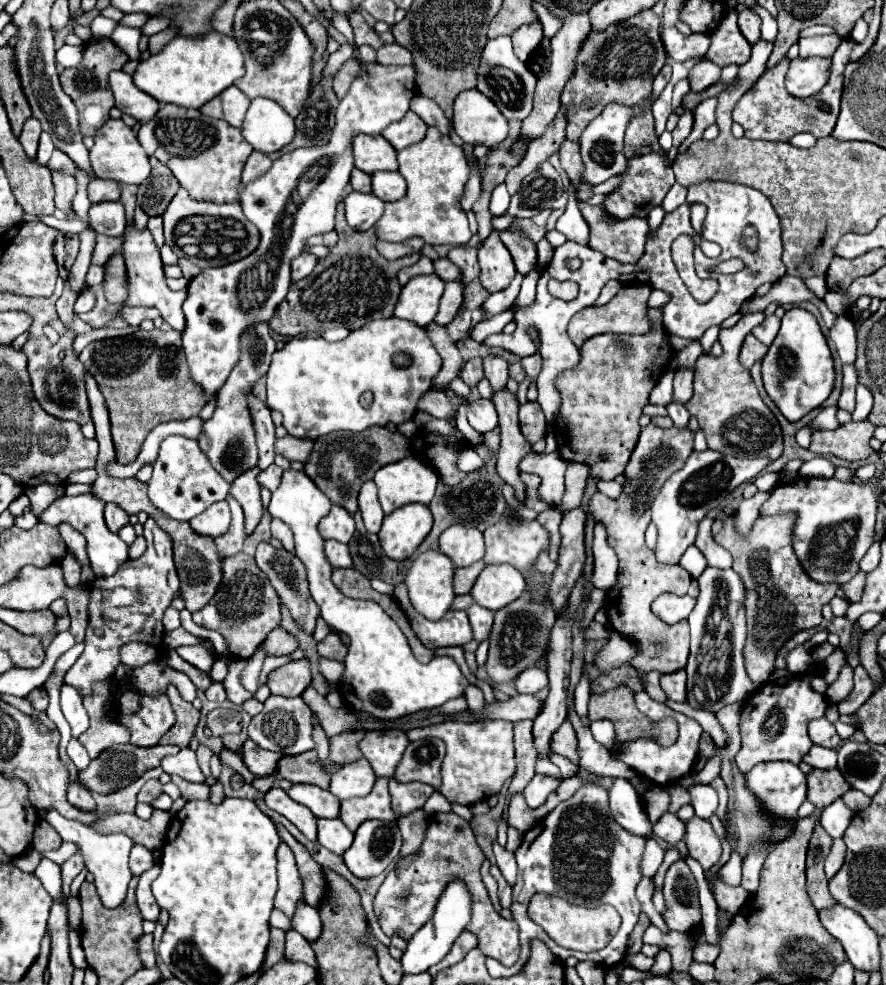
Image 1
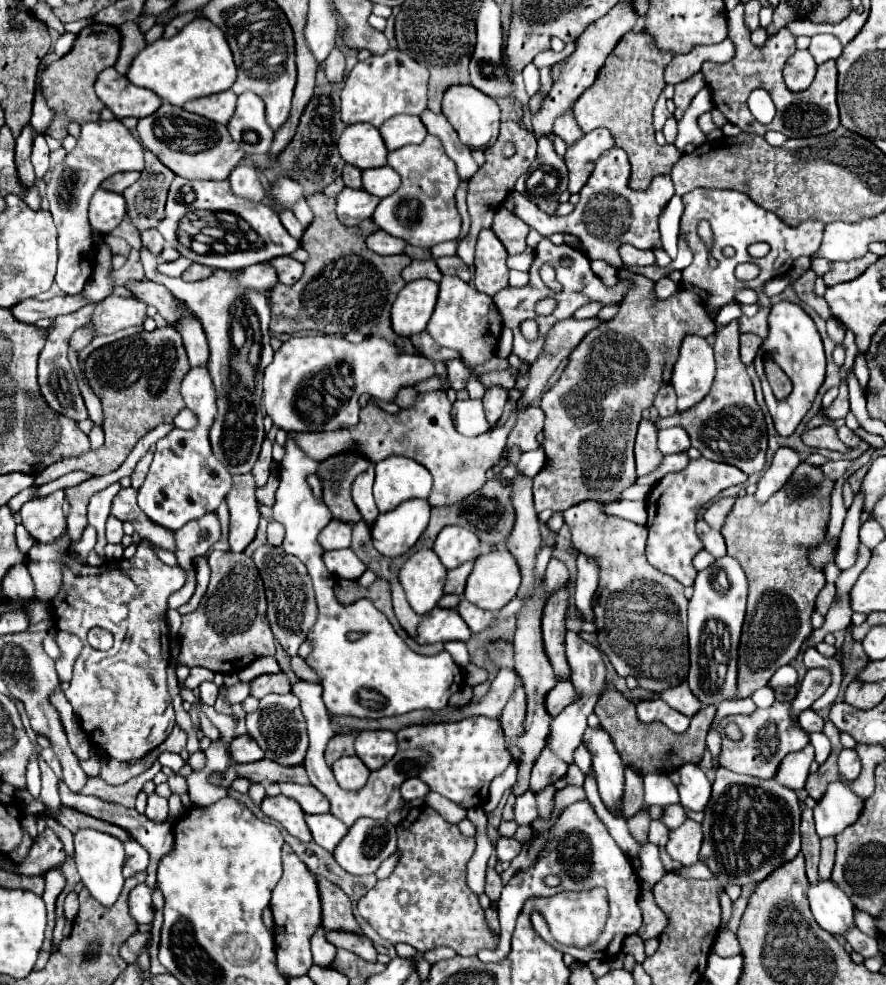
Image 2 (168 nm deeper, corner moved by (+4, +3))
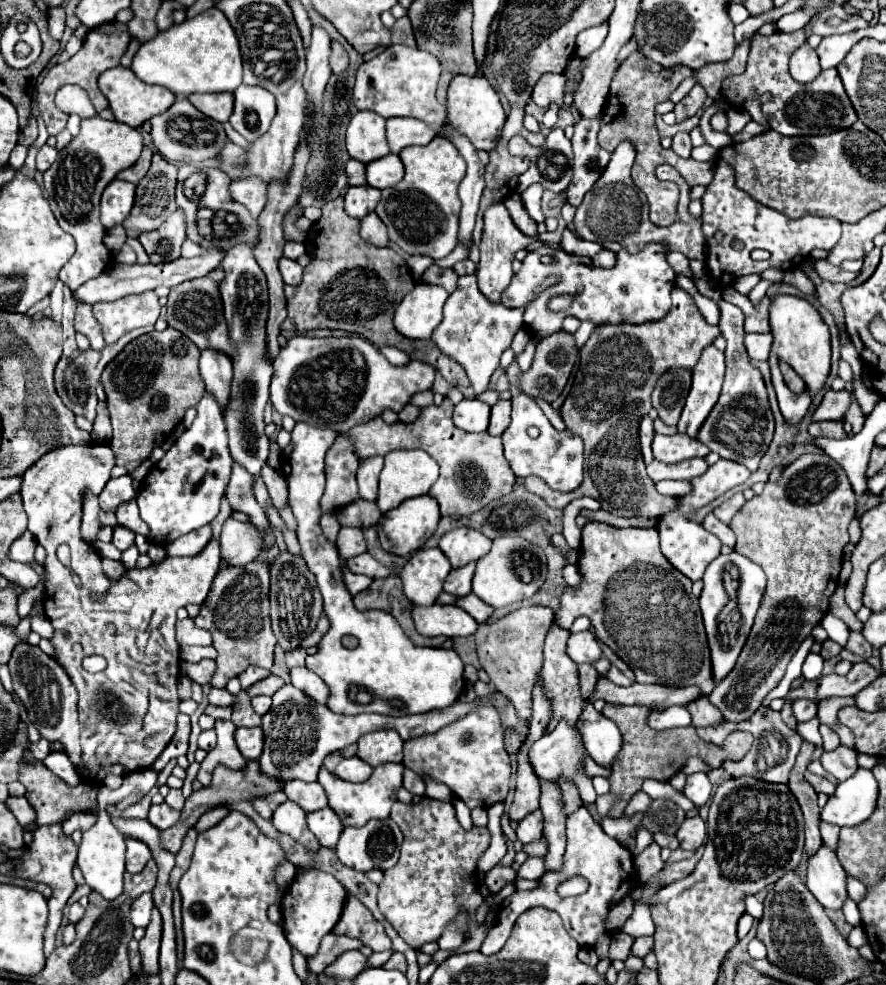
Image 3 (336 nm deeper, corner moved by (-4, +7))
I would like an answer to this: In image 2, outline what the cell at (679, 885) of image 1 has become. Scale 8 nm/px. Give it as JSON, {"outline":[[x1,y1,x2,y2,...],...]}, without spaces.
{"outline":[[640,901,640,909,642,909,642,927,638,929,638,935,642,941,658,937,658,933,662,933,662,929,666,927,666,915,660,913,658,905,654,905,654,901]]}

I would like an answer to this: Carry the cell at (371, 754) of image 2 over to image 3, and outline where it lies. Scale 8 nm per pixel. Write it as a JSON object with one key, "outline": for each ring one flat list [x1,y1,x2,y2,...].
{"outline":[[392,729,366,733,358,739,356,755,372,767,382,763,398,763,402,761,402,739]]}

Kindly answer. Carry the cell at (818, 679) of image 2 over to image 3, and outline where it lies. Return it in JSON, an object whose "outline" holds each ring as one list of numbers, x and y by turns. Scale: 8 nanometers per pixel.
{"outline":[[812,719,812,721,806,721,806,723,798,723,798,725,796,725,796,731,798,731,798,735,800,735,804,741,812,743,814,747,822,747,822,737,820,737,818,725,820,725,818,719]]}

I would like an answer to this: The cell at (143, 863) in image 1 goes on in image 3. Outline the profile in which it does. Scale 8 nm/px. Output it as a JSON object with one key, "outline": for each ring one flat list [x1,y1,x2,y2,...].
{"outline":[[126,839,126,871,128,873,140,873,146,863,152,859,152,853,146,843,136,841,136,839]]}

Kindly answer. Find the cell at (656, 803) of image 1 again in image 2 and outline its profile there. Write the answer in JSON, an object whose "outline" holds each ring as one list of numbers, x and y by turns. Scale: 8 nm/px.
{"outline":[[644,809,644,811,638,811,636,817,628,819,628,831,630,831,630,835,632,835,638,843,646,843,646,829,648,829,650,821,652,821,652,819,650,819,650,815,648,815,646,809]]}

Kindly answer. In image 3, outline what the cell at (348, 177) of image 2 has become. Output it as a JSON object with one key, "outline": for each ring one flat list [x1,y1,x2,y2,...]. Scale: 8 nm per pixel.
{"outline":[[350,159,346,165,346,175,348,175,348,185,366,185,366,165]]}

